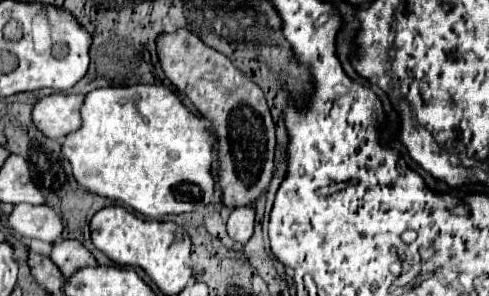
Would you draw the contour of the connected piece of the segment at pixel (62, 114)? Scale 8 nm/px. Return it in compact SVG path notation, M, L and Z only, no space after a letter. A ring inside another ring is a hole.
M55 93L37 101L33 109L35 125L51 139L65 137L81 127L81 105L85 95L73 93Z

